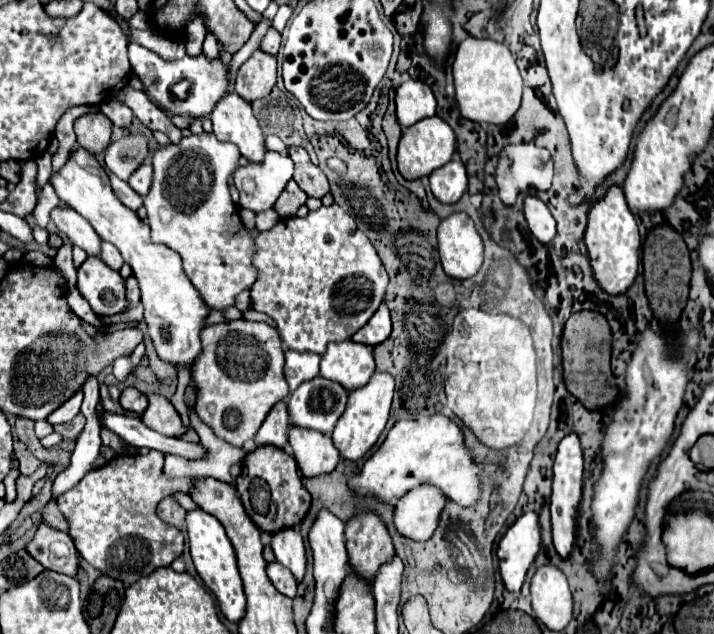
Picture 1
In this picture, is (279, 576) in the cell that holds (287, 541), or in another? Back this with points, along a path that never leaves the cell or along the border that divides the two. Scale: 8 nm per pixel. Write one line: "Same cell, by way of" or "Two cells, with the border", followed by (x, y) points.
Two cells, with the border (275, 561), (280, 562), (282, 566), (288, 568), (288, 570), (292, 572), (292, 574), (294, 575), (294, 578), (296, 579), (297, 583)

